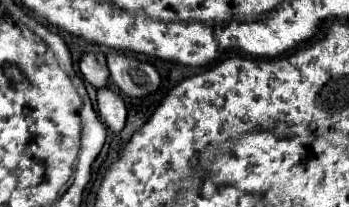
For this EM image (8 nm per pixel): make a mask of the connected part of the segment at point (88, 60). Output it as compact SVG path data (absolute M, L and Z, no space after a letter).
M85 52L79 60L79 70L85 76L85 80L91 82L95 88L107 86L107 82L109 82L105 54L101 54L101 52Z

